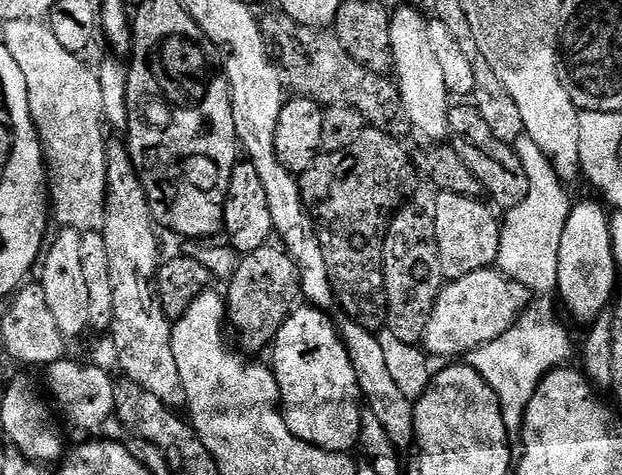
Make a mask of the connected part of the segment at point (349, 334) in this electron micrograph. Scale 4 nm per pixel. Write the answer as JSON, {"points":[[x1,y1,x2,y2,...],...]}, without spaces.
{"points":[[342,316,340,320,336,322,337,331,341,334,341,342,347,347,351,367,355,367,355,379,361,388,364,404,371,411,375,411,379,423,383,423,387,436,391,438,391,443,395,443,398,451,412,450,415,445,414,402,409,401,408,397,399,391,398,384,394,382,387,368,381,337,372,329,359,327,359,323,355,323,350,317]]}

